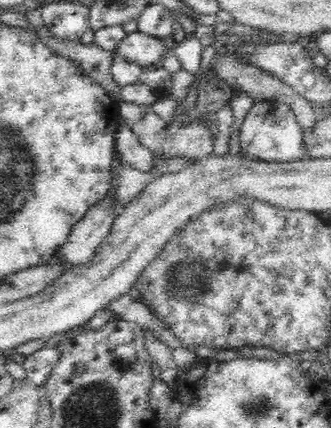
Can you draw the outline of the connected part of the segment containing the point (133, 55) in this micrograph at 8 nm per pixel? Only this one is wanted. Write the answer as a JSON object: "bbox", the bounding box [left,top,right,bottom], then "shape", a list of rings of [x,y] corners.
{"bbox":[114,30,168,68],"shape":[[[137,30],[125,35],[114,54],[119,55],[121,59],[127,60],[129,63],[147,68],[163,58],[168,44],[167,40]]]}

